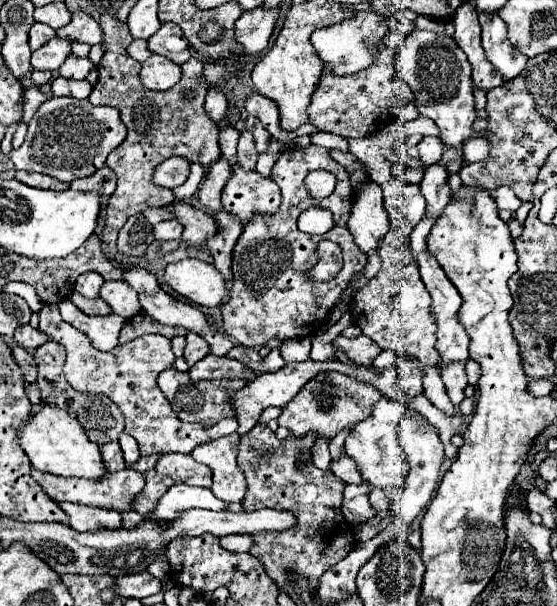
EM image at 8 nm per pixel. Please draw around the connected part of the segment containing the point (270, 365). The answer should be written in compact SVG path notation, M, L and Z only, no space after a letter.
M272 349L272 351L268 353L268 357L266 357L264 363L250 363L248 367L258 369L258 373L266 373L266 371L276 371L276 369L280 369L284 363L286 363L286 361L282 359L280 349Z

